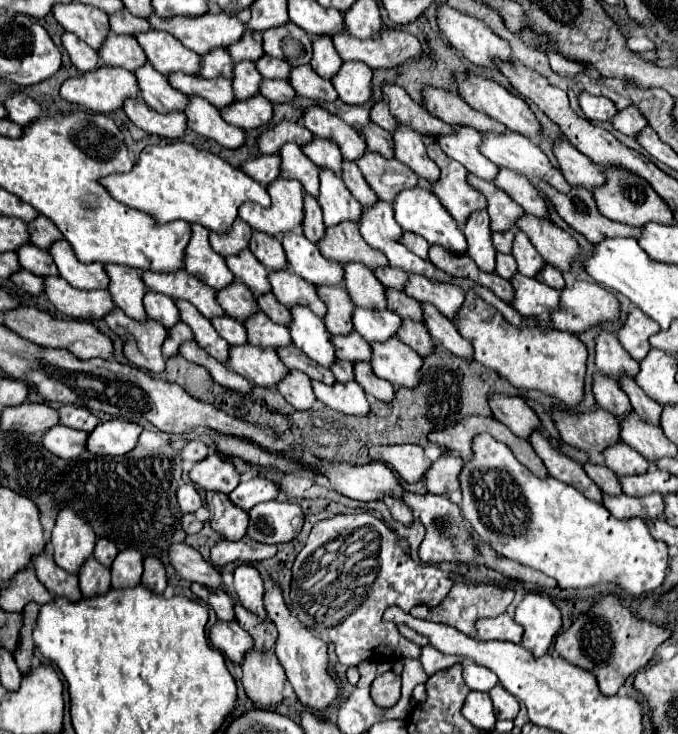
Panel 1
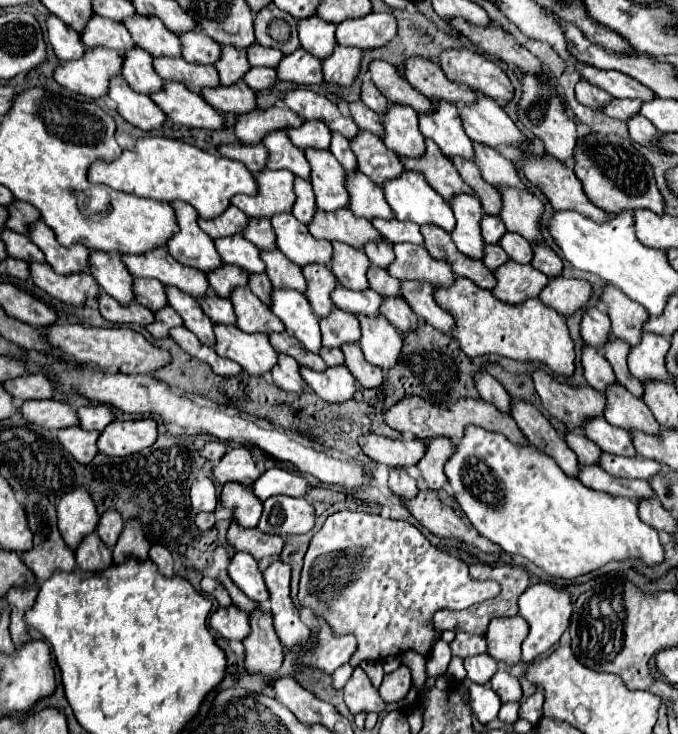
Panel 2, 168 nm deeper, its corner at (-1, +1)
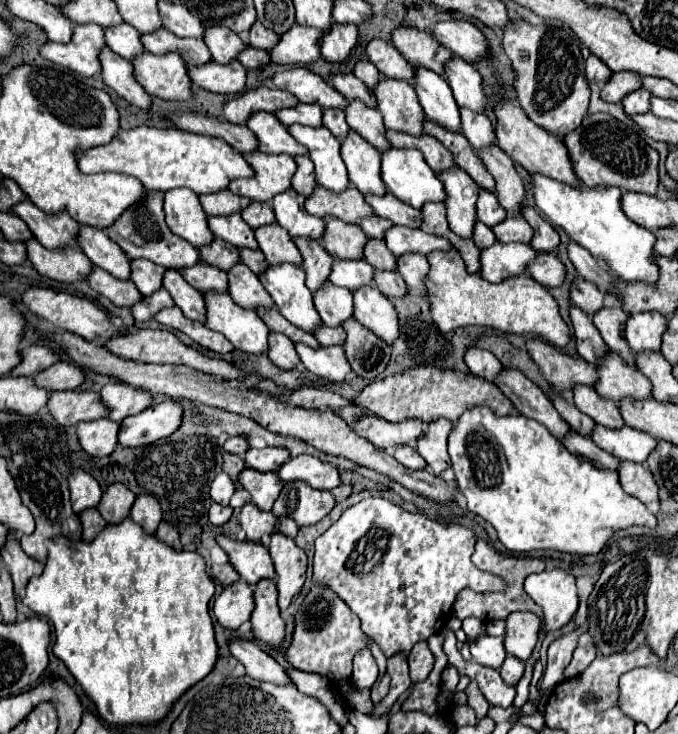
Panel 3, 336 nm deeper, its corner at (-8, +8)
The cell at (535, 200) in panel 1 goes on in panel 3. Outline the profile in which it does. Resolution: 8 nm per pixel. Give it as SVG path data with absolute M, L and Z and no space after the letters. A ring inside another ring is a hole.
M459 108L461 112L461 134L469 140L475 150L495 144L495 130L483 112Z

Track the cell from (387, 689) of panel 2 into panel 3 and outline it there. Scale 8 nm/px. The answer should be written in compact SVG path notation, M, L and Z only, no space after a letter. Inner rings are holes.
M419 642L419 644L413 646L407 662L409 662L409 670L411 670L411 680L413 680L413 682L421 682L421 680L425 680L425 678L429 676L429 672L433 670L435 658L433 658L427 642Z

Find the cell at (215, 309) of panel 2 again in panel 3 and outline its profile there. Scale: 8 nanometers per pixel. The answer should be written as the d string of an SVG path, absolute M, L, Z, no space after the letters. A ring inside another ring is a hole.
M199 260L195 266L189 268L181 268L181 276L195 286L199 292L209 292L209 290L227 290L227 274L215 266L205 264L203 260Z

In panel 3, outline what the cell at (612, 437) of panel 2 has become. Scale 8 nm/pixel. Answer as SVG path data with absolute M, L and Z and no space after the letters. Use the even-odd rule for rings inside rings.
M575 384L573 386L573 400L575 400L575 406L581 412L585 412L587 416L591 416L597 424L605 424L607 428L621 428L625 424L621 420L617 404L609 398L601 398L595 392L595 388L591 388L591 386Z

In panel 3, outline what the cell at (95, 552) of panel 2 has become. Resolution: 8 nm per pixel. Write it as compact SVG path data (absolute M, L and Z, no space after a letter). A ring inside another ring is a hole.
M87 508L79 514L81 526L83 526L83 540L93 540L101 528L107 526L107 522L103 520L103 516L97 512L97 508Z

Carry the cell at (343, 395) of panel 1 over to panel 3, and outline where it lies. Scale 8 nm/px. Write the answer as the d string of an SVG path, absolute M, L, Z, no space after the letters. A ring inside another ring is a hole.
M295 344L295 350L303 362L303 366L317 374L319 378L331 382L345 382L351 374L349 362L345 360L345 352L341 346L319 346L309 348L305 344Z

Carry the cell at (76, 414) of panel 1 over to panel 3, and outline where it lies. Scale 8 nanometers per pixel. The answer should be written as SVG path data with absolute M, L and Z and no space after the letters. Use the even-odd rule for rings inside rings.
M123 382L105 384L101 390L101 398L103 398L103 404L109 408L109 418L115 422L121 422L127 416L139 414L153 404L151 392L133 388Z

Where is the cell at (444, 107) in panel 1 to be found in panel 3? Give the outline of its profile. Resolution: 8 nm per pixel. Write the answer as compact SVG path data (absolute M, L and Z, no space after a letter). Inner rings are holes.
M395 28L395 32L391 34L391 42L399 48L399 52L407 58L409 64L421 64L437 74L443 74L445 62L453 56L453 52L437 44L437 40L429 32L421 32L417 28Z

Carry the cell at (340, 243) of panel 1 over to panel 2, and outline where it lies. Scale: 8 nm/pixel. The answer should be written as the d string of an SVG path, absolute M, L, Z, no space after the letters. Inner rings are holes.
M350 209L346 211L332 211L326 215L324 211L316 211L314 223L308 225L310 233L314 239L324 239L324 241L340 241L356 249L364 249L366 243L370 241L382 241L382 235L372 227L370 221L354 217Z

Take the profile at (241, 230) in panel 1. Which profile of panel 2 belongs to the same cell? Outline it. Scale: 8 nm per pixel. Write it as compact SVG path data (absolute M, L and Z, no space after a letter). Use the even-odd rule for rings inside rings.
M230 205L218 219L200 219L202 231L212 239L244 233L246 225L248 225L248 217L234 205Z

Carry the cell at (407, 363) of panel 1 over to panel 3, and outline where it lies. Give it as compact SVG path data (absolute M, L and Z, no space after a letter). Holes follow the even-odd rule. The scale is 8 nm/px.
M361 286L353 290L353 316L371 332L393 344L399 330L399 320L393 304L379 292L377 286Z

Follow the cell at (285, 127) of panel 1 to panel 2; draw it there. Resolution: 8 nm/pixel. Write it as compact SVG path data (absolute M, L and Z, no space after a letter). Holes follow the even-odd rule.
M272 107L268 111L252 111L236 121L236 135L242 143L262 143L262 139L272 131L288 131L302 127L302 119L290 111Z

